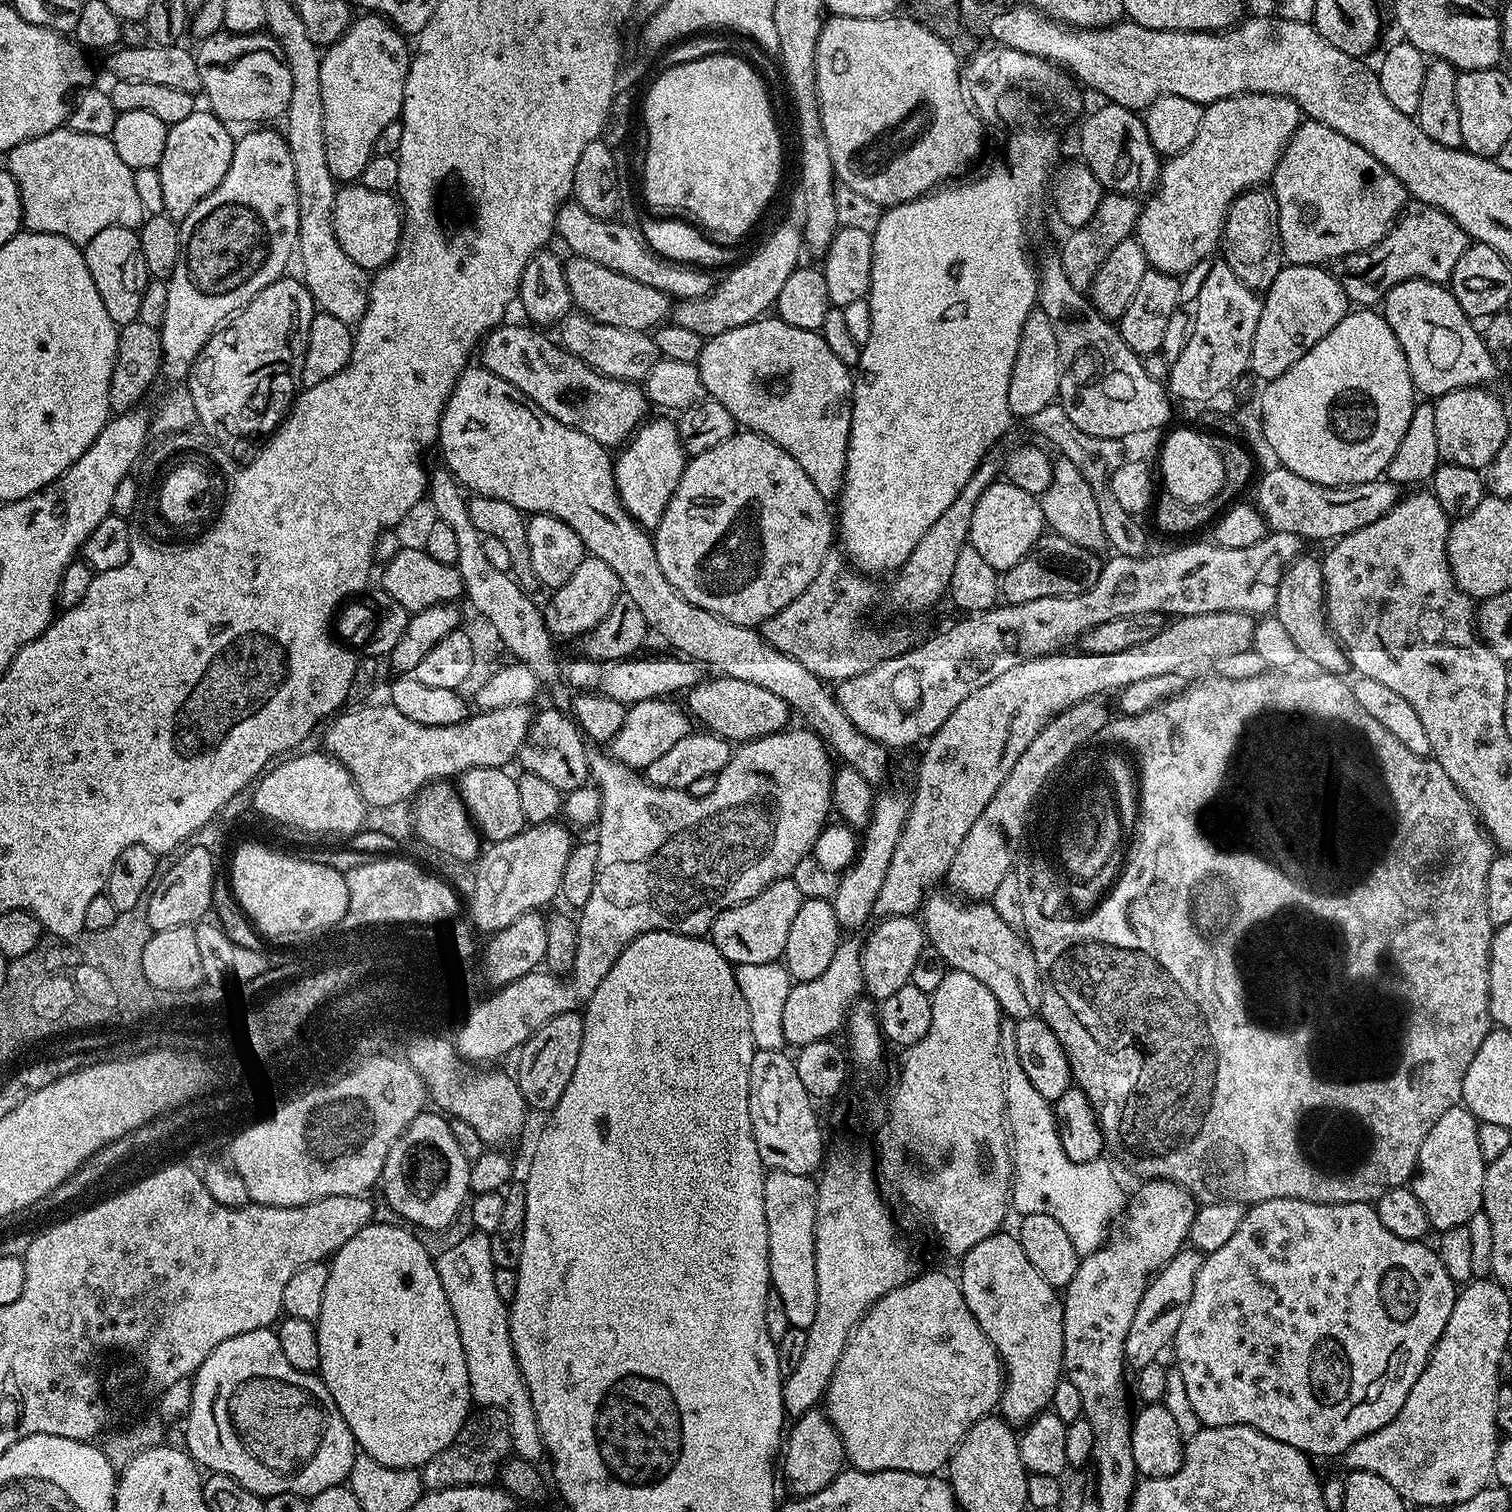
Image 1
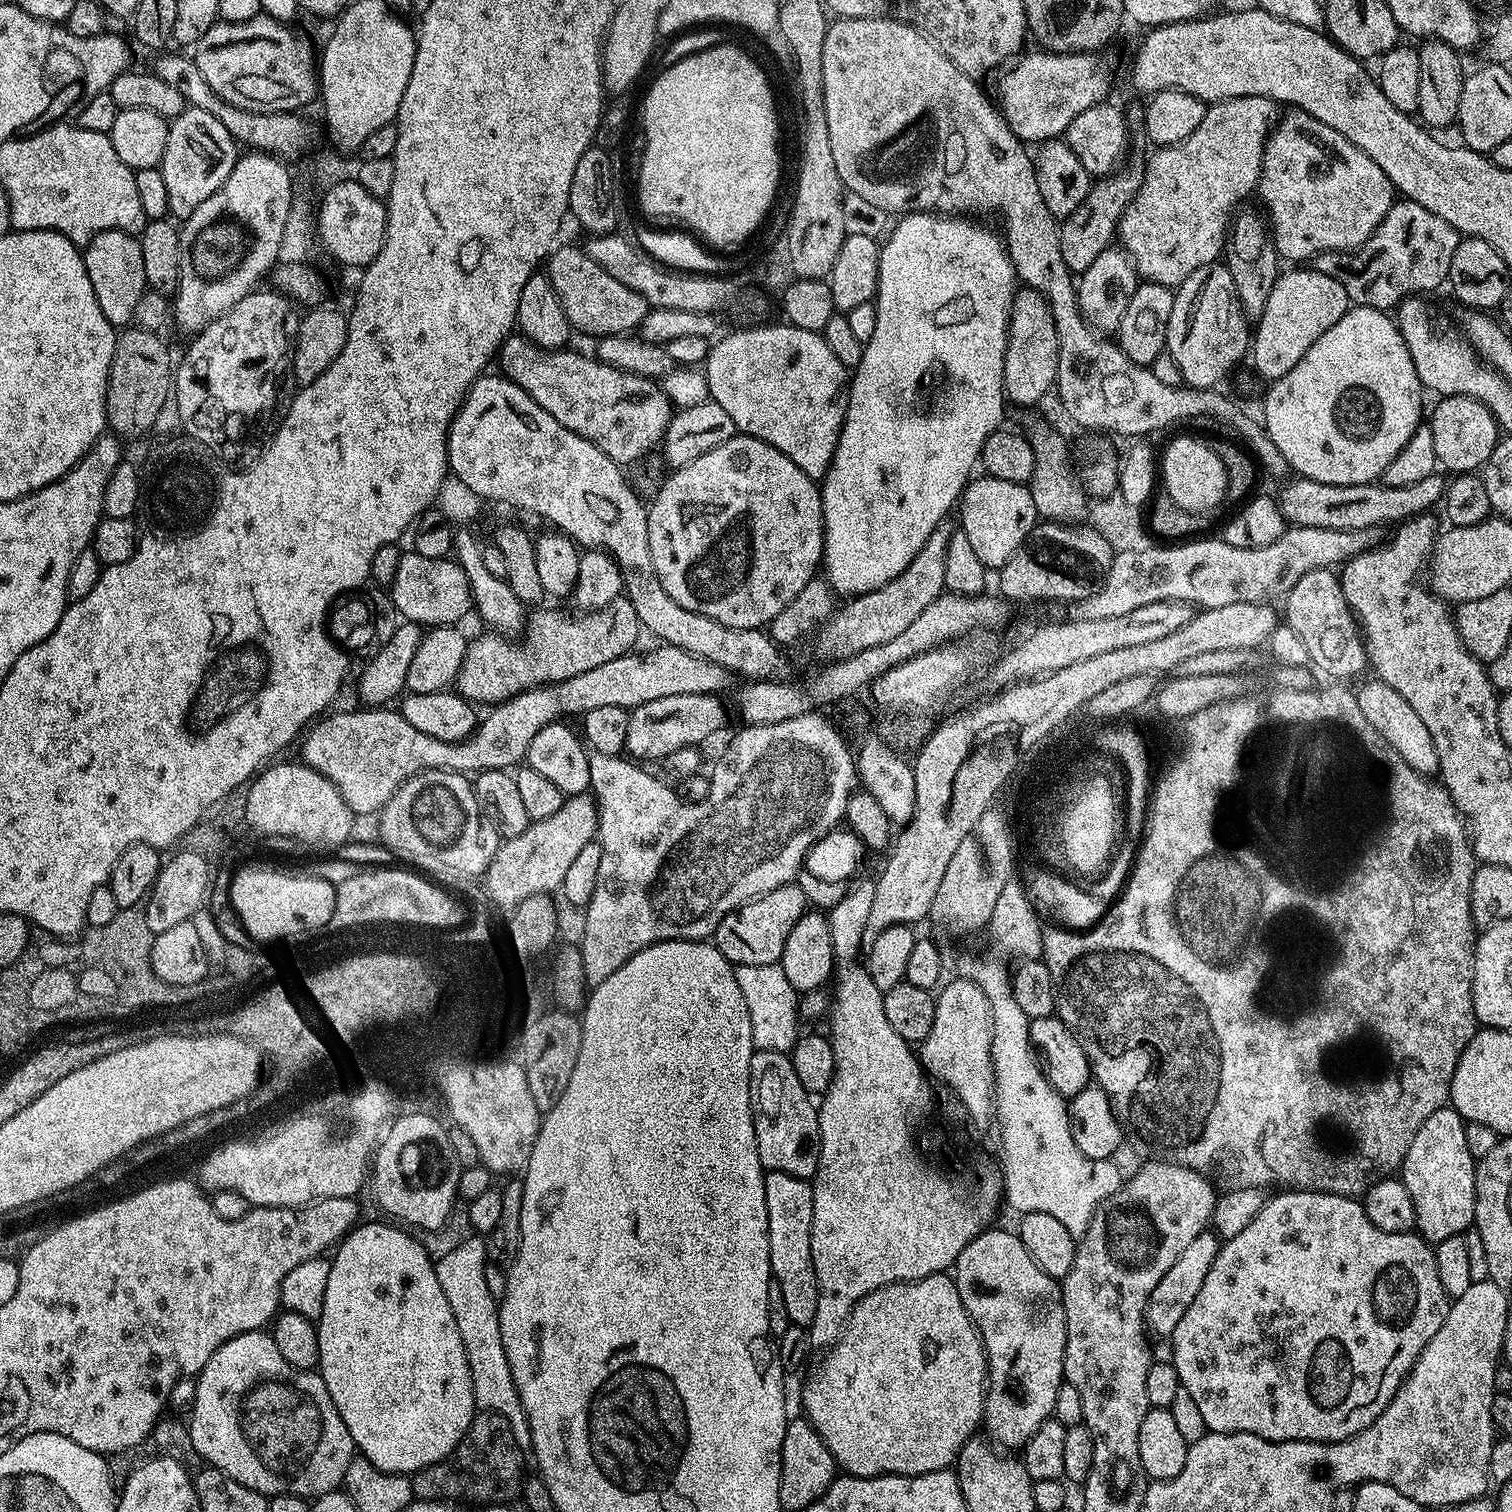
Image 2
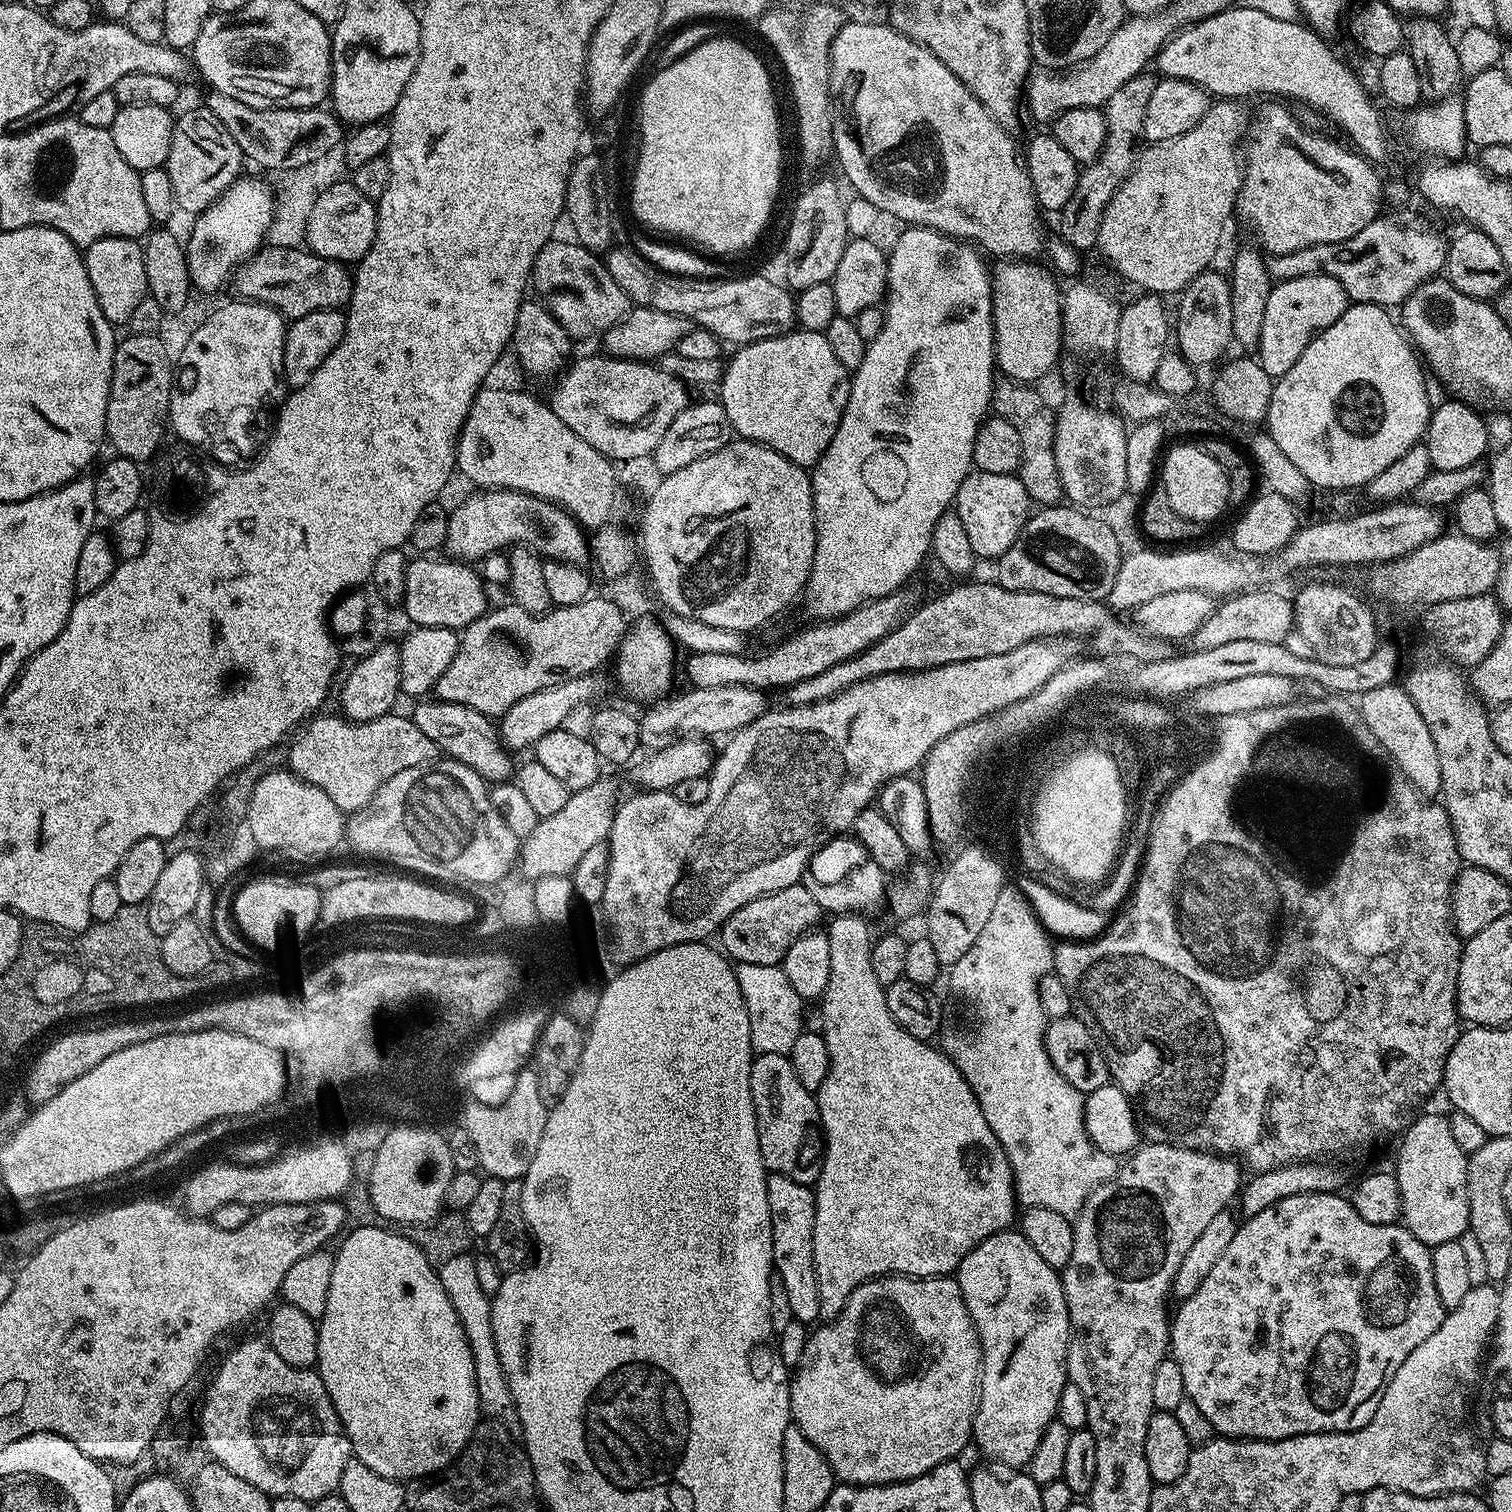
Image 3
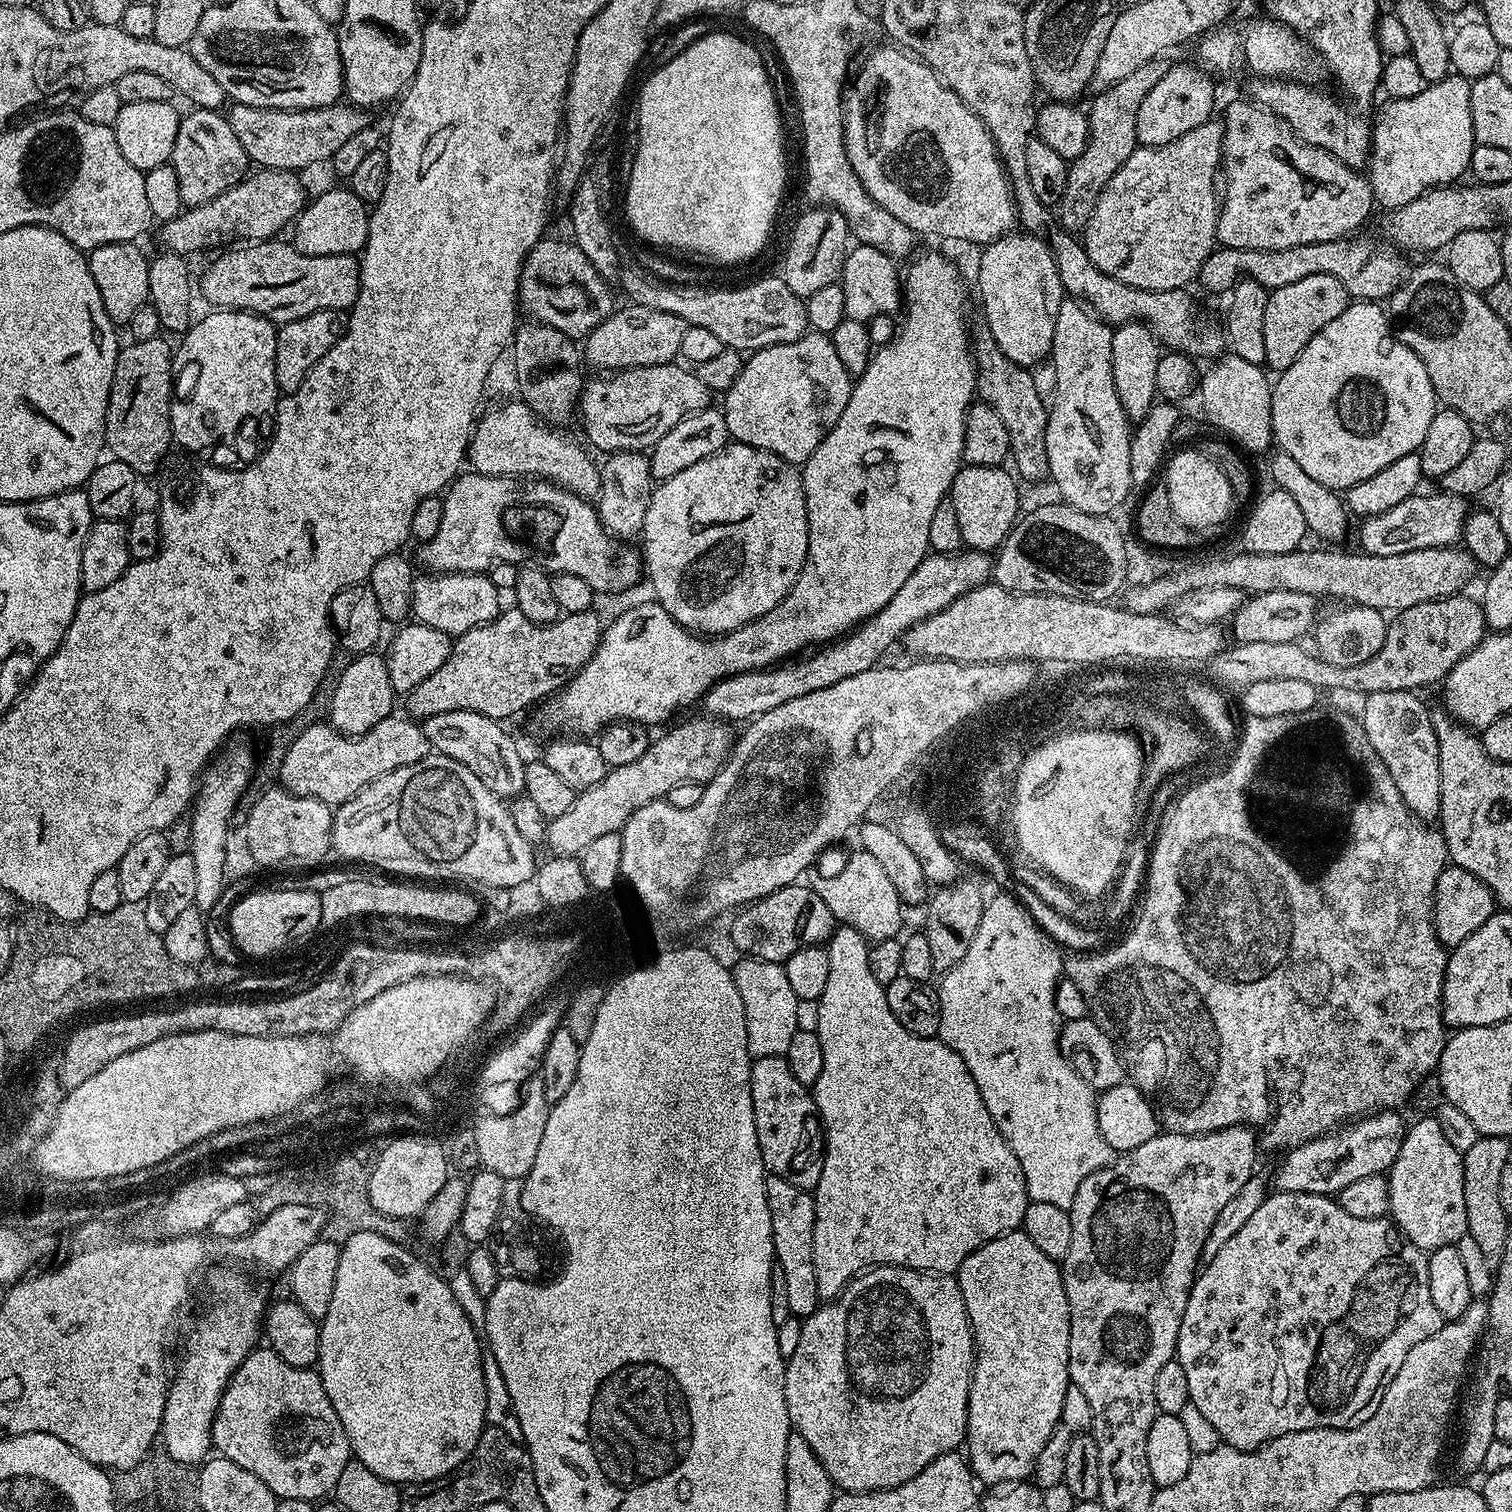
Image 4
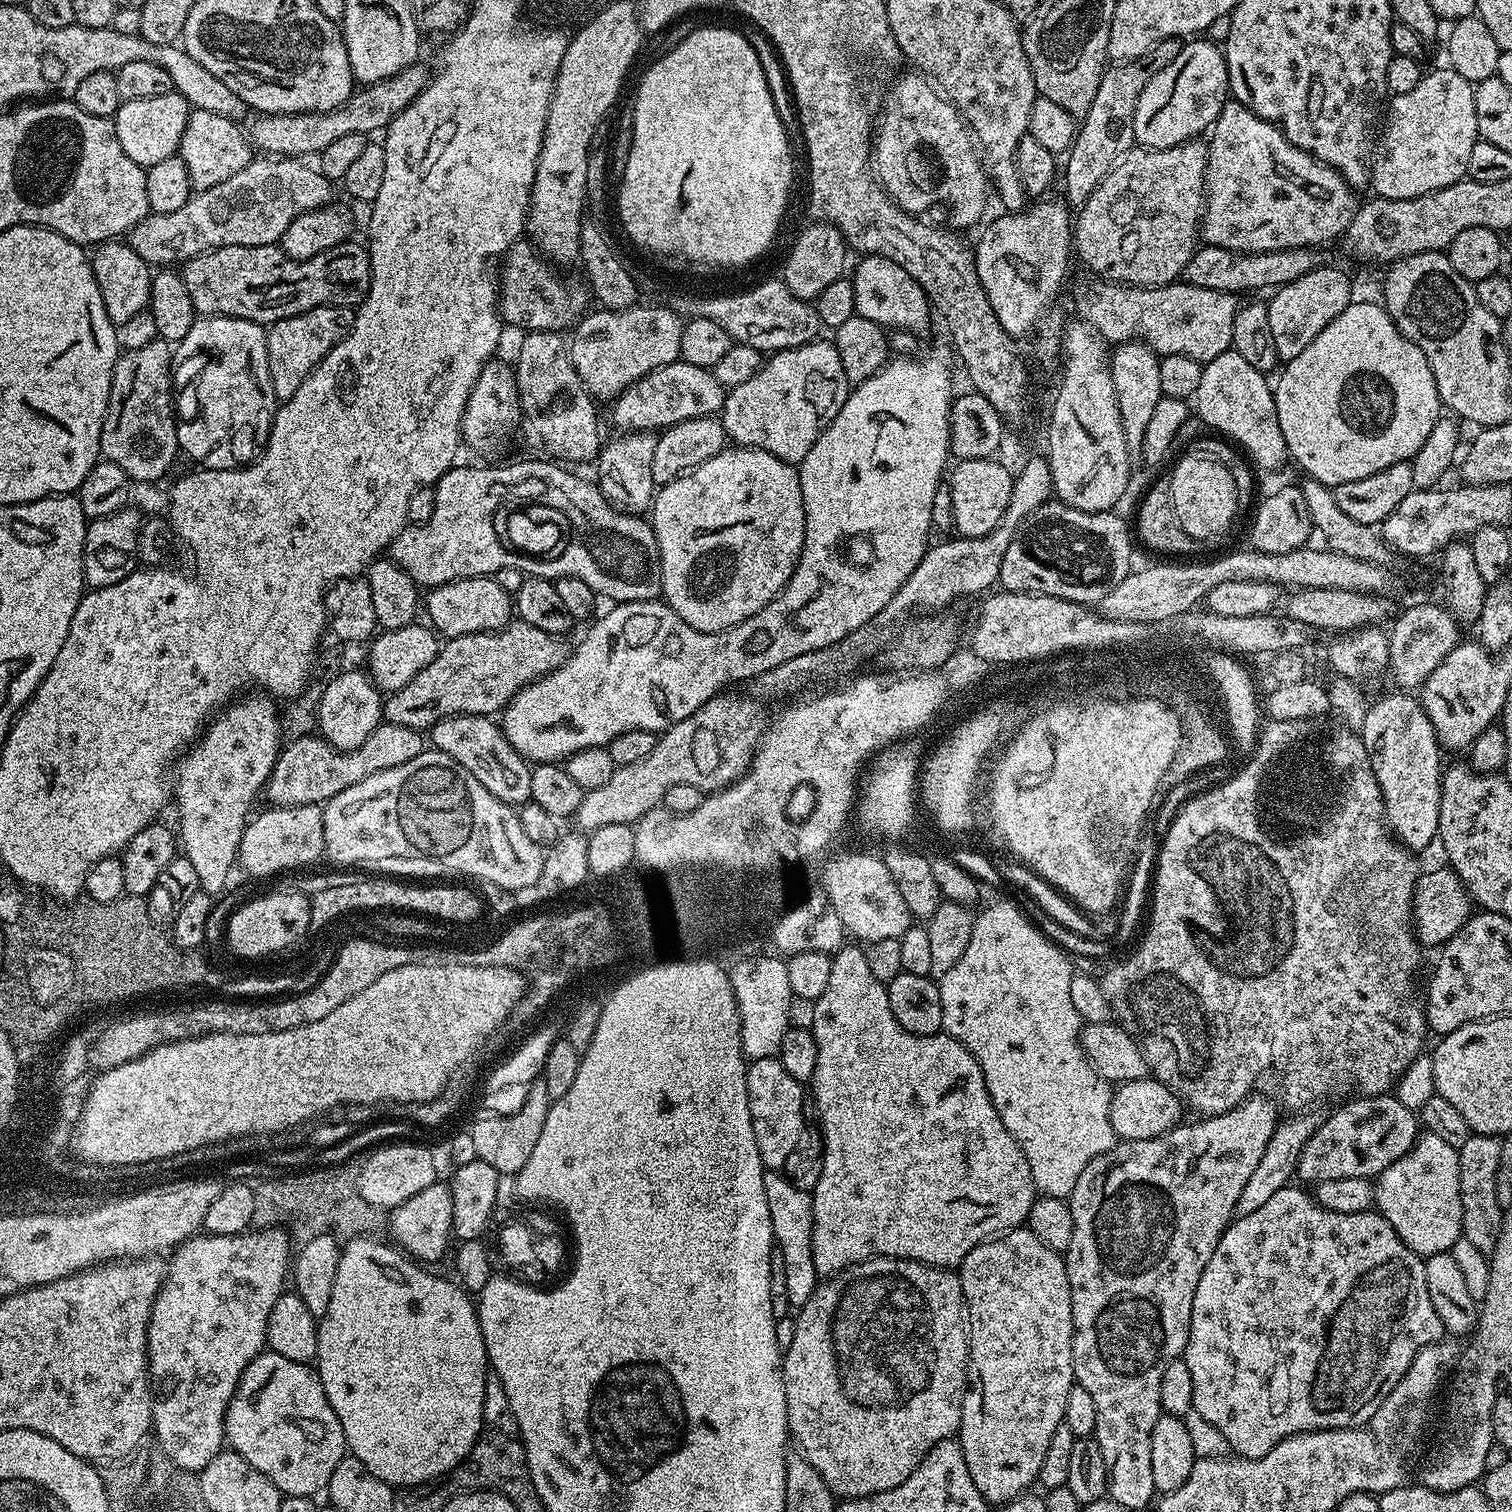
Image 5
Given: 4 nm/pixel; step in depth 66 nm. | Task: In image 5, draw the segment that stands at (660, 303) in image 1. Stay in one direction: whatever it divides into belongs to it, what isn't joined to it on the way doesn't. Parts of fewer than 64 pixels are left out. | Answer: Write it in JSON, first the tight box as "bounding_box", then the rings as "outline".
{"bounding_box":[498,238,590,333],"outline":[[[521,238],[504,253],[502,265],[504,269],[498,272],[498,287],[500,290],[500,318],[505,325],[512,328],[524,328],[525,333],[530,332],[557,332],[563,333],[564,328],[571,329],[580,323],[589,311],[590,292],[585,281],[567,280],[527,239]]]}

